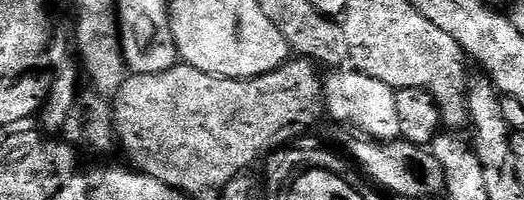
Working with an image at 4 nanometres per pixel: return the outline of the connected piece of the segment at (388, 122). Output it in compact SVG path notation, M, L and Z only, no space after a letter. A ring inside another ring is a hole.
M334 70L324 80L324 108L338 124L351 124L355 133L372 140L393 142L400 137L400 114L396 111L395 89L357 70Z

